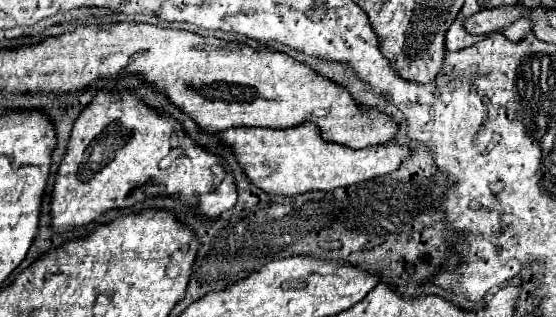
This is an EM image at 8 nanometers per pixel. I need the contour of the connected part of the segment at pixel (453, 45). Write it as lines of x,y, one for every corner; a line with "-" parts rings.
457,16
455,18
455,22
449,26
449,30
447,30
447,34
445,34
445,46
447,46
447,50
461,50
461,48
467,48
469,44
475,44
477,40
483,40
485,36
471,36
467,30
465,30
465,26
463,26
463,22
461,22
461,18

